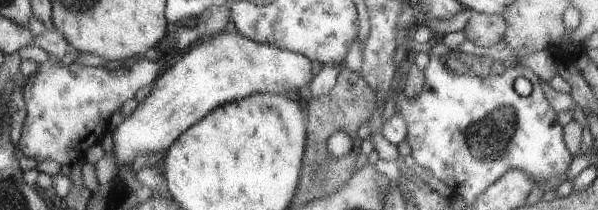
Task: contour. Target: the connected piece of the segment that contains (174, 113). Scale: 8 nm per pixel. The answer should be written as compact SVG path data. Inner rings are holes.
M237 31L209 36L189 50L183 51L171 64L168 64L154 81L149 97L139 103L134 112L113 131L115 163L119 169L124 165L131 167L131 163L138 155L166 152L191 126L209 116L221 105L254 96L255 93L286 94L295 89L303 89L313 79L318 68L318 64L306 55L252 40Z

